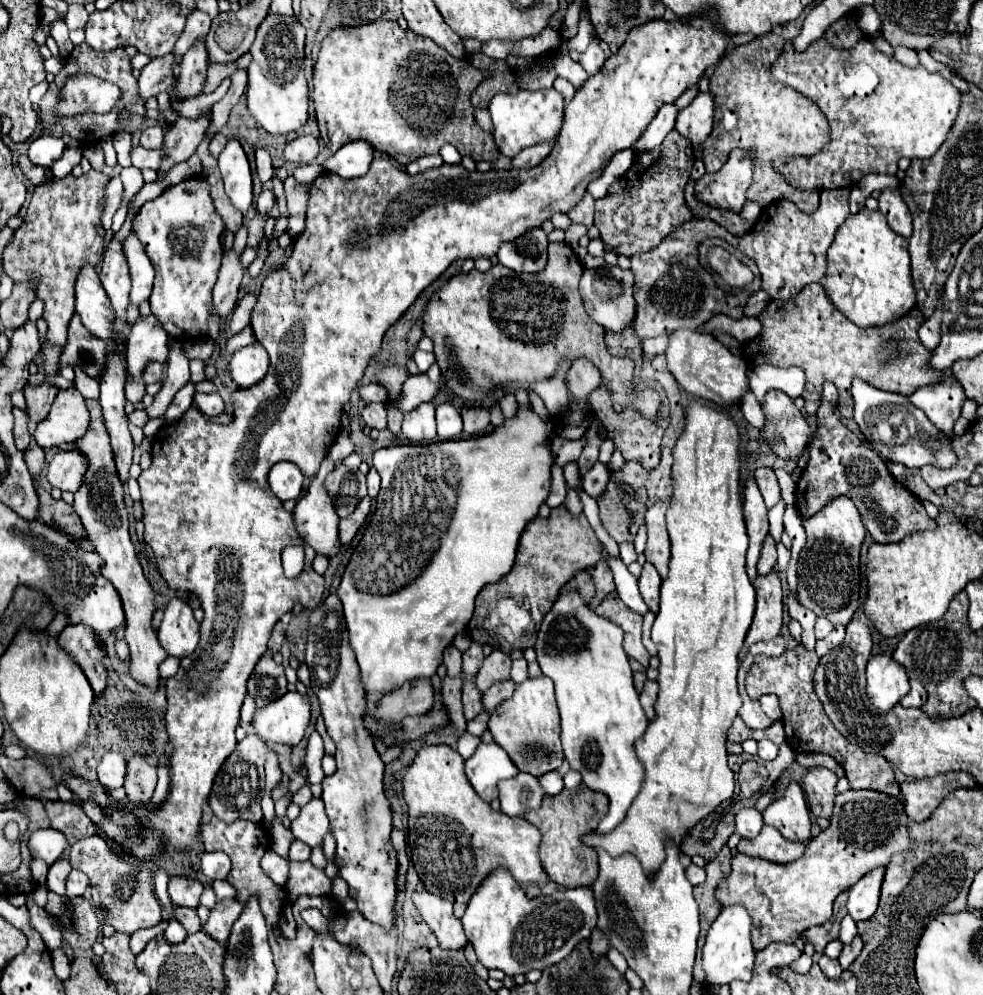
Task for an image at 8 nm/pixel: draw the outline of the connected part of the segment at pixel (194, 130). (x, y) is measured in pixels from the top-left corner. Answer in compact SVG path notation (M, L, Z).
M202 113L198 117L180 117L166 133L166 139L162 143L162 147L172 147L172 159L168 159L168 163L164 163L164 169L158 171L158 175L162 175L164 171L168 171L172 165L188 159L196 147L200 145L200 141L206 135L208 123L210 123L212 113Z

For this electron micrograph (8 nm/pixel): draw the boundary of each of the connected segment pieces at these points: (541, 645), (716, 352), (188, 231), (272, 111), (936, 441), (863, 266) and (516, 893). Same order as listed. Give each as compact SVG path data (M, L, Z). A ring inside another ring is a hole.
M574 593L560 595L554 607L546 613L542 621L534 649L536 649L538 665L542 673L548 675L556 687L556 701L562 717L562 745L564 745L564 755L570 763L570 769L578 771L582 775L582 781L592 791L602 791L610 799L610 809L606 817L600 821L598 829L594 831L598 835L606 835L608 831L616 829L622 823L628 807L632 805L632 801L636 799L644 783L644 765L636 757L634 743L644 735L650 723L638 701L638 691L634 689L634 683L632 683L628 655L622 649L622 631L608 619L596 615Z
M678 329L668 333L666 365L686 393L722 407L738 403L740 397L748 391L748 377L746 377L748 363L742 357L732 355L720 341L702 331Z
M192 177L172 185L160 197L148 201L134 219L132 233L140 239L156 269L150 295L152 315L180 343L204 337L216 339L220 333L220 317L212 307L212 287L224 255L220 245L222 231L224 223L214 211L210 187L204 177Z
M268 13L262 25L258 27L256 39L250 47L252 63L248 67L246 105L248 111L254 115L254 119L258 121L258 125L262 125L268 133L278 135L298 131L308 119L310 105L308 105L308 81L304 73L304 39L306 29L296 17L292 17L292 21L286 23L282 15Z
M862 379L852 381L852 397L854 397L854 419L860 427L860 431L874 445L874 449L880 451L886 459L902 463L908 469L920 469L928 463L934 463L938 467L950 467L950 463L956 463L956 455L950 449L950 439L944 439L944 435L940 435L936 431L936 427L932 427L928 417L920 409L912 407L912 403L908 403L906 397L888 393L888 391L880 391L868 383L862 383ZM896 413L916 419L916 427L918 427L916 433L912 433L904 443L898 437L900 427L890 423L890 419L896 417Z
M860 209L838 227L828 249L828 269L822 283L836 309L862 329L880 327L904 317L916 305L908 239L894 233L880 211Z
M492 871L470 899L462 925L486 969L500 969L510 977L530 969L542 971L562 961L582 939L590 937L596 927L594 895L590 887L578 887L528 899L508 871Z

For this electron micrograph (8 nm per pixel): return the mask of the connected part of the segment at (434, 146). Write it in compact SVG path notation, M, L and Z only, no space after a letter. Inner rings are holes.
M374 21L364 27L336 27L322 41L320 55L312 75L312 99L316 119L326 129L328 147L336 153L350 141L364 139L376 151L392 157L400 165L408 165L422 155L438 153L444 143L454 145L460 155L470 155L474 161L494 163L500 155L492 133L486 133L474 121L470 95L484 79L484 73L474 69L468 59L456 59L440 49L432 39L424 39L410 29L400 29L396 21Z

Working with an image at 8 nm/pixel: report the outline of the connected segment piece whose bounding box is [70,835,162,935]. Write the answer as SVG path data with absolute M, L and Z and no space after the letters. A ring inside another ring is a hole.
M102 835L78 839L70 847L70 863L74 869L90 877L92 901L98 909L104 911L106 923L112 925L118 933L132 935L138 929L146 929L162 921L162 907L152 891L150 871L134 857L128 857L124 853L112 853Z

